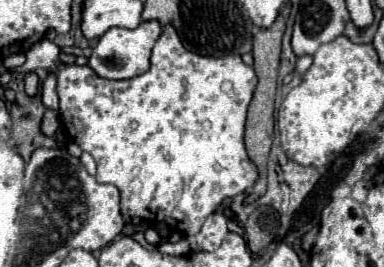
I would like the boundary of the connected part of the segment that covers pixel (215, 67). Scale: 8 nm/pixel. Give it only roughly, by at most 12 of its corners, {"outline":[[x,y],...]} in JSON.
{"outline":[[172,25],[128,81],[58,63],[62,125],[122,215],[200,231],[254,185],[256,75]]}

